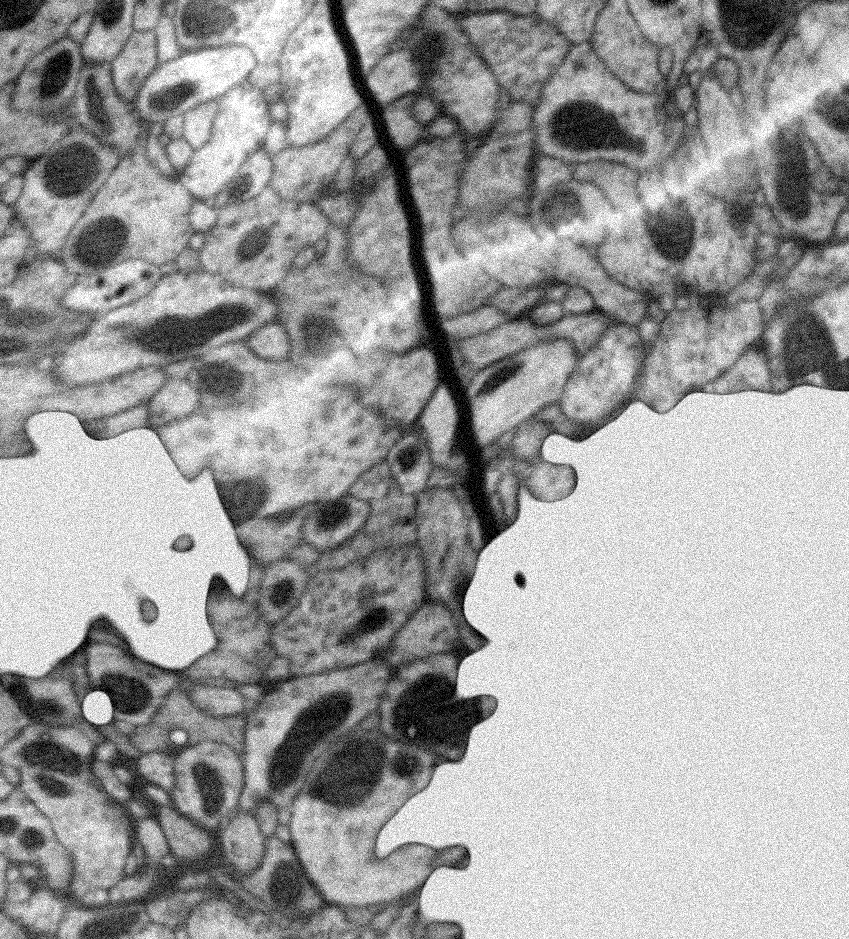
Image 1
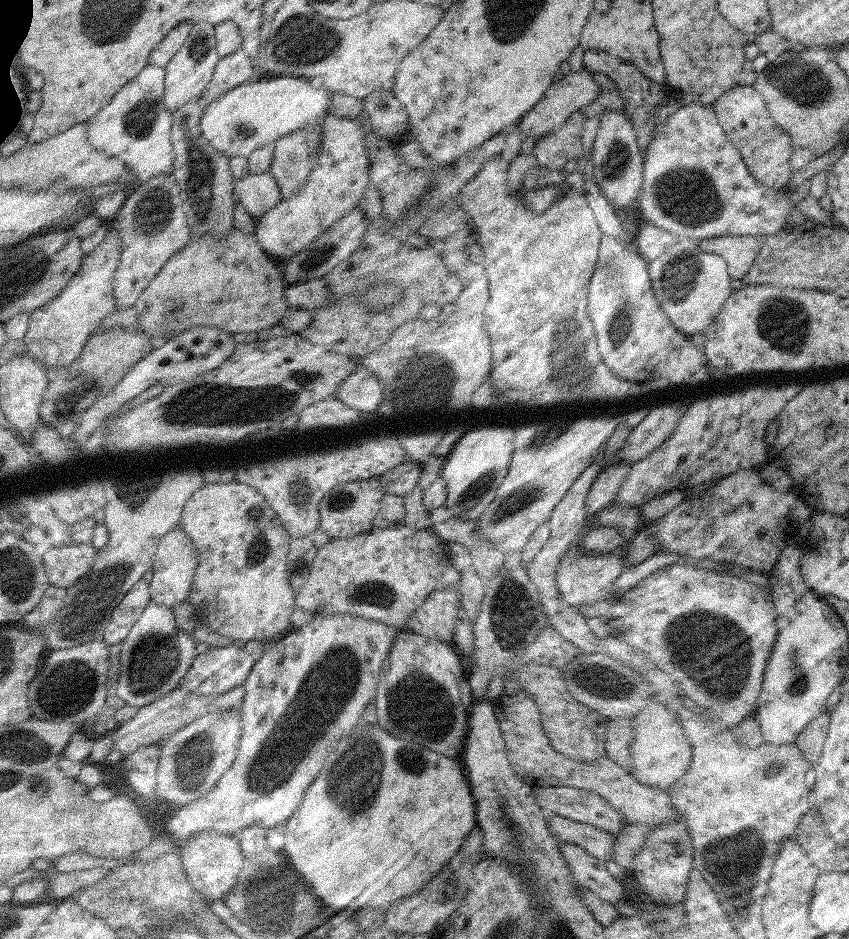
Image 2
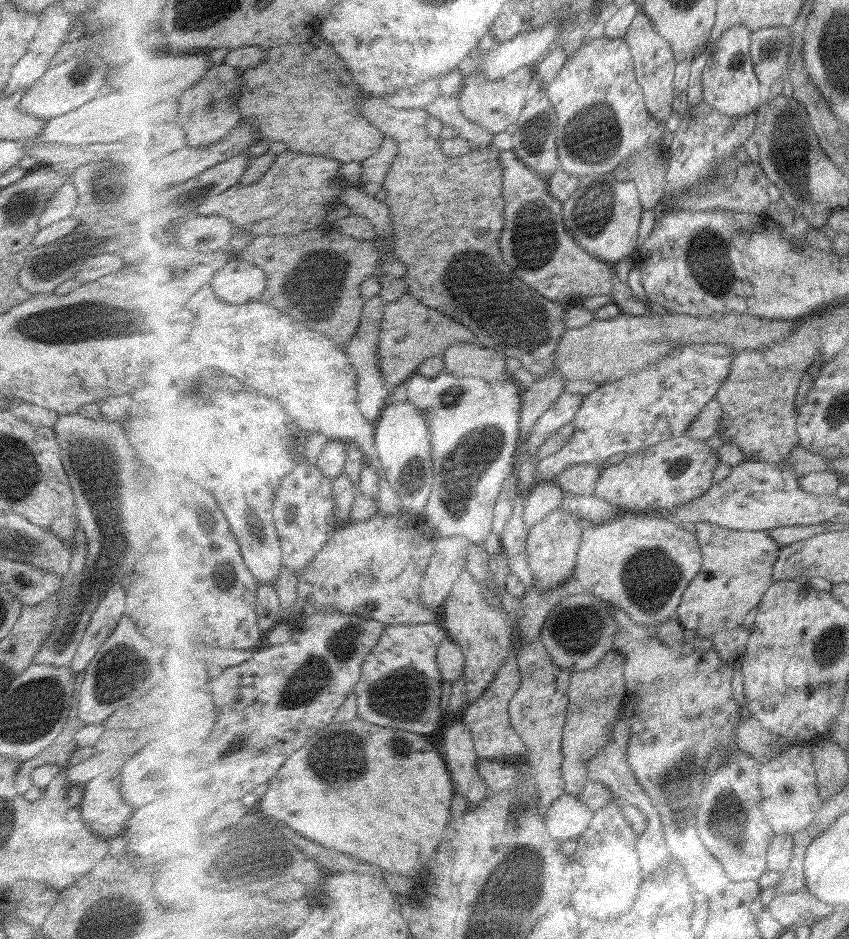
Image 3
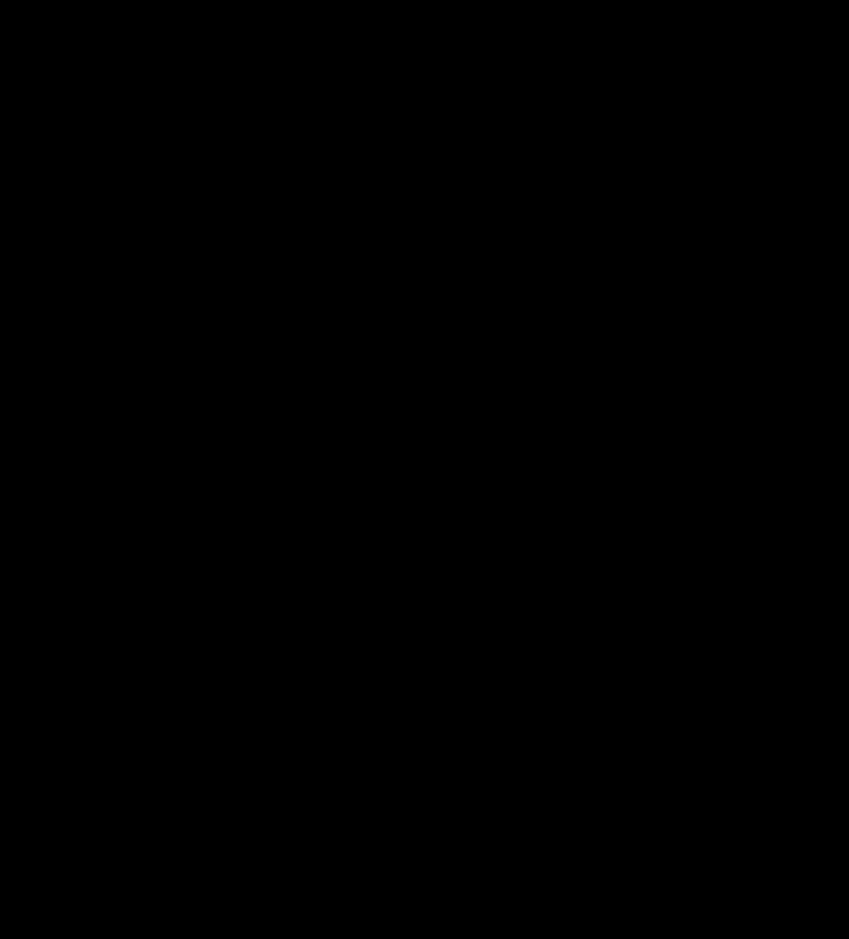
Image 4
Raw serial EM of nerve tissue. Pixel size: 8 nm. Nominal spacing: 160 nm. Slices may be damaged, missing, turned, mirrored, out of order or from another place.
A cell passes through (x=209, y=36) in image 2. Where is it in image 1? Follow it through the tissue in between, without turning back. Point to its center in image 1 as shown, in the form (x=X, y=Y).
(x=114, y=23)

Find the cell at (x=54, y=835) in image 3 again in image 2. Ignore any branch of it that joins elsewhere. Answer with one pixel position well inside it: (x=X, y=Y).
(x=28, y=811)

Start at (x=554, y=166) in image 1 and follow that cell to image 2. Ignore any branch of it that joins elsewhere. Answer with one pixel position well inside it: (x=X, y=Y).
(x=651, y=241)

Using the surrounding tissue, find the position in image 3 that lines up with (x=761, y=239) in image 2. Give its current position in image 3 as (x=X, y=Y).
(x=669, y=159)

